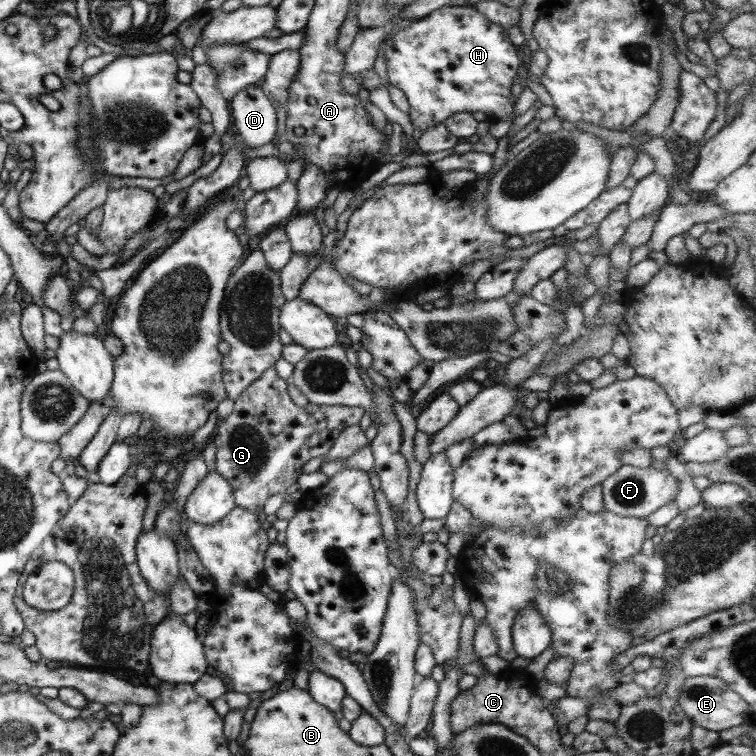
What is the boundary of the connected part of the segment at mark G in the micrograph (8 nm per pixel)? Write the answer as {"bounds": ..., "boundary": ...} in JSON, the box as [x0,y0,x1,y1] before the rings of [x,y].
{"bounds":[212,367,364,513],"boundary":[[[273,367],[263,370],[257,380],[239,393],[232,405],[231,412],[225,418],[217,418],[215,425],[215,436],[212,437],[216,448],[214,471],[231,487],[235,506],[252,513],[255,509],[262,510],[263,502],[272,494],[283,494],[287,487],[296,482],[303,464],[310,458],[325,455],[339,433],[346,426],[358,424],[364,412],[359,407],[325,406],[309,402],[305,407],[297,407],[287,395],[286,382]]]}

